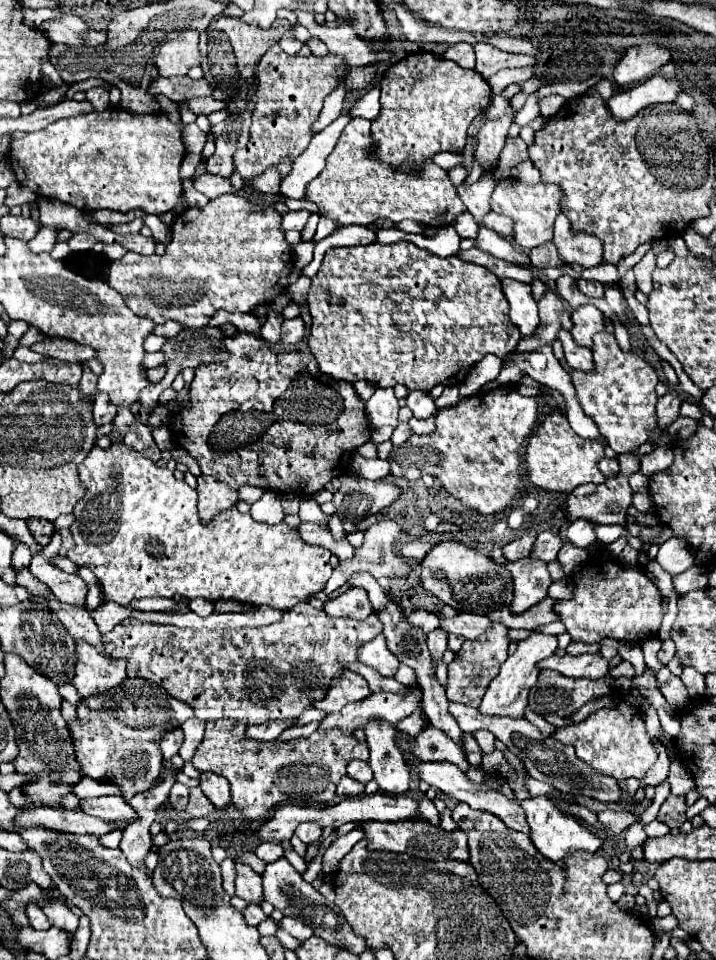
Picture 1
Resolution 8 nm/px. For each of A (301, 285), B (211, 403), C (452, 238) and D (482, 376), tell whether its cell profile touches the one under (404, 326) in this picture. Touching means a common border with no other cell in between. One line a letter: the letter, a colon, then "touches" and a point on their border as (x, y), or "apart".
A: touches (308, 290)
B: touches (325, 373)
C: touches (427, 249)
D: touches (476, 362)

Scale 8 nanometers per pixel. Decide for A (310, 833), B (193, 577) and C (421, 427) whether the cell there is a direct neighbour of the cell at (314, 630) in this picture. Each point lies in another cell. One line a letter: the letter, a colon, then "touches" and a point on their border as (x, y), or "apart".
A: apart
B: touches (295, 605)
C: apart

